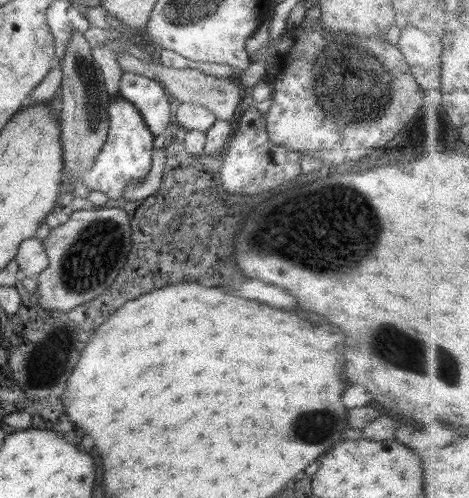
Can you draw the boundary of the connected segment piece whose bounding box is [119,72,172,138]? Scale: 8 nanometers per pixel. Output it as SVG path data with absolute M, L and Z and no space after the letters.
M122 72L119 94L140 111L154 138L164 134L172 118L172 98L159 81L138 73Z

